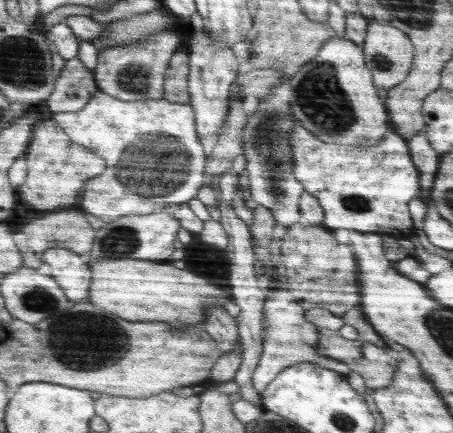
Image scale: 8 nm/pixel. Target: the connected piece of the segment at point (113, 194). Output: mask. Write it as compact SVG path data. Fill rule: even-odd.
M98 90L82 110L54 113L53 120L64 129L72 142L89 148L104 159L105 169L98 176L88 179L77 208L106 223L126 215L147 215L171 204L188 203L205 184L206 158L195 131L195 112L190 103L171 103L163 98L125 101Z

